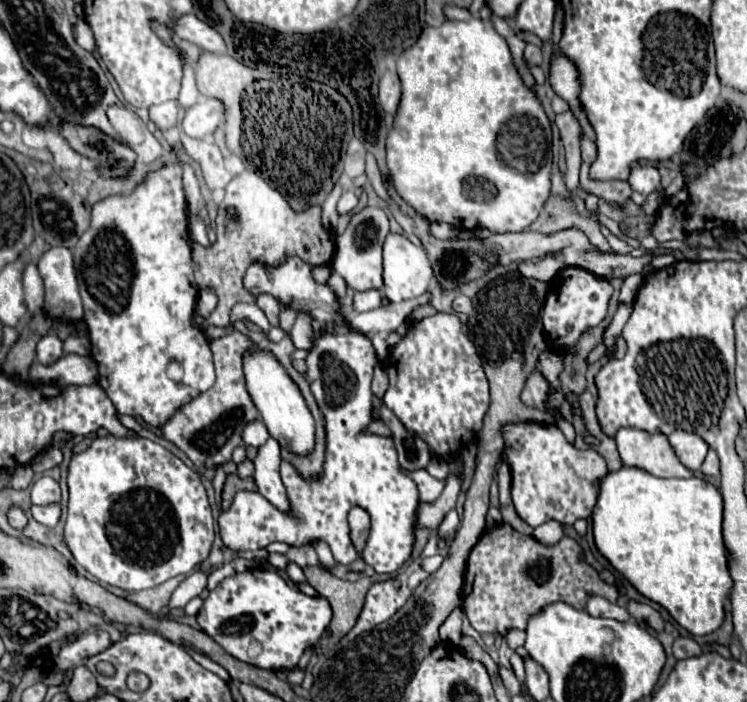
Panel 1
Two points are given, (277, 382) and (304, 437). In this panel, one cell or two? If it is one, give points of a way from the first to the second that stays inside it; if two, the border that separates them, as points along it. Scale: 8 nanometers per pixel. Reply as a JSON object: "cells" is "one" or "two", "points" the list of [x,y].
{"cells":"one","points":[[279,395],[294,423]]}

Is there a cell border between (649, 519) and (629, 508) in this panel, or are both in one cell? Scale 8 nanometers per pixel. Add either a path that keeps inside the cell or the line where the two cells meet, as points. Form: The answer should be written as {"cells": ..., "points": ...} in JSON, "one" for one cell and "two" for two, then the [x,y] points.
{"cells":"one","points":[[637,520]]}

